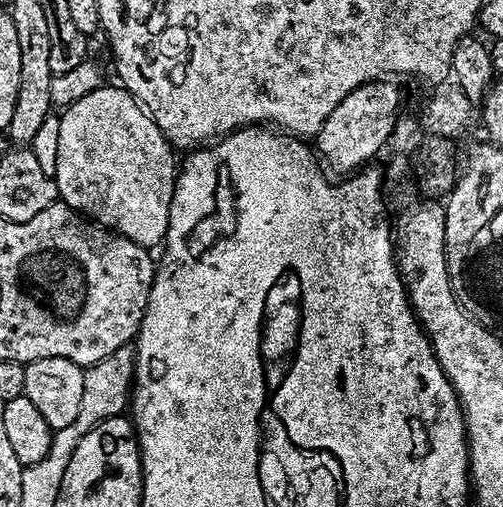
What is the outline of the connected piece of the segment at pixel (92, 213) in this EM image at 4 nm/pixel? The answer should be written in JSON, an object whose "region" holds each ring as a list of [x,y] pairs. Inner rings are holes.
{"region":[[[114,86],[114,88],[97,87],[79,97],[77,101],[66,107],[61,114],[61,121],[57,124],[57,157],[53,160],[53,168],[51,164],[51,176],[52,179],[57,181],[57,195],[60,203],[71,206],[76,212],[96,222],[102,228],[110,229],[116,232],[118,236],[126,236],[128,240],[135,242],[140,248],[156,249],[156,244],[158,247],[164,241],[169,229],[169,207],[173,201],[175,177],[179,171],[178,165],[176,163],[173,165],[174,149],[159,130],[159,126],[149,117],[141,103],[126,88],[120,86]]]}

